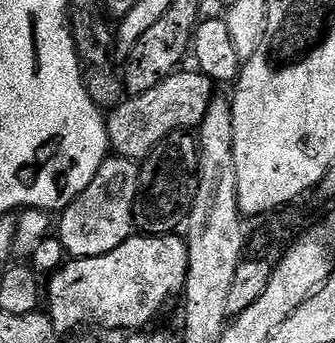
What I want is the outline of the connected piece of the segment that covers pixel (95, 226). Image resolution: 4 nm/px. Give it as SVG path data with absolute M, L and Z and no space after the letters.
M117 155L107 156L106 162L96 171L96 179L84 187L84 191L73 201L67 209L61 210L56 221L56 235L60 243L66 248L71 258L95 257L96 255L108 255L108 251L116 251L120 243L124 243L135 232L134 204L138 198L138 175L140 165L137 161L129 161Z

